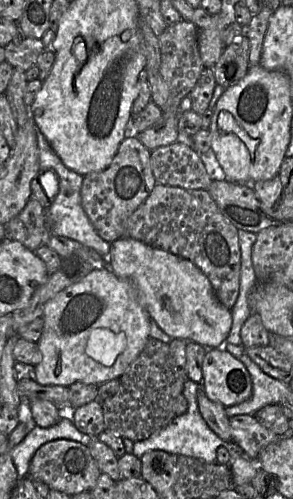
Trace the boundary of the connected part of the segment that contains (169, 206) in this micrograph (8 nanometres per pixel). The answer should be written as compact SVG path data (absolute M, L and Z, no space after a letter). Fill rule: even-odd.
M157 184L147 199L128 217L122 237L140 240L194 263L209 279L217 299L231 310L240 292L241 251L238 230L222 215L208 190L187 190Z

